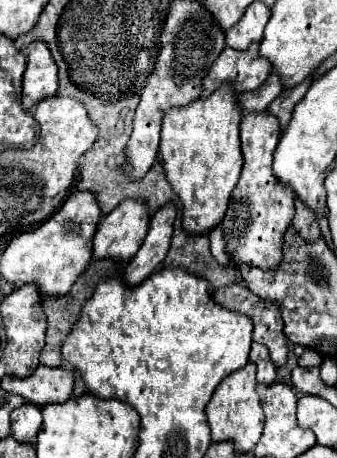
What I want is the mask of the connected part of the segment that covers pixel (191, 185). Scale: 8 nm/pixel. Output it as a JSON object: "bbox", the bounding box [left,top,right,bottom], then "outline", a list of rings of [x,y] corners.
{"bbox":[159,88,241,236],"outline":[[[219,88],[203,100],[195,100],[183,108],[173,108],[163,118],[159,160],[171,190],[183,204],[183,230],[189,236],[203,236],[217,228],[225,216],[229,196],[241,176],[239,148],[239,108],[231,88]]]}

